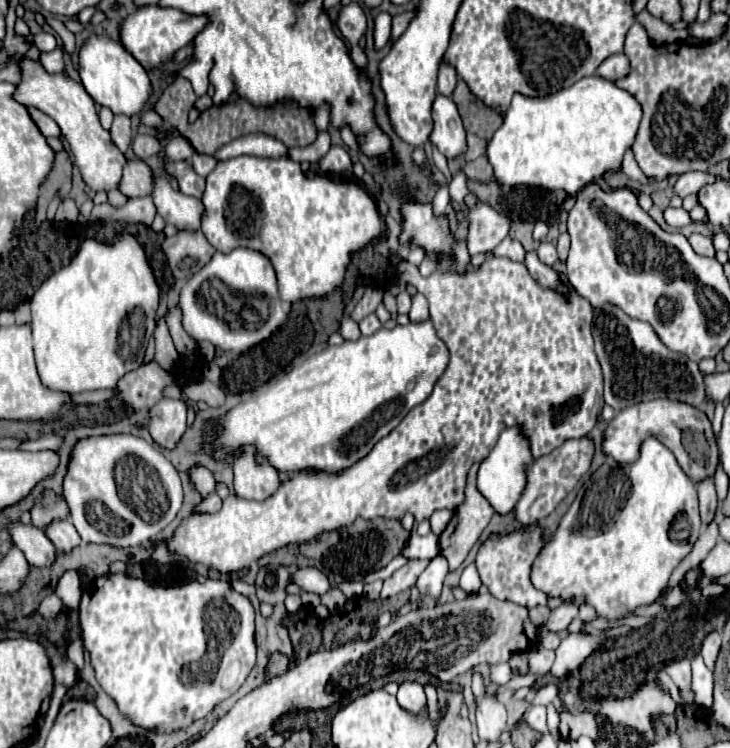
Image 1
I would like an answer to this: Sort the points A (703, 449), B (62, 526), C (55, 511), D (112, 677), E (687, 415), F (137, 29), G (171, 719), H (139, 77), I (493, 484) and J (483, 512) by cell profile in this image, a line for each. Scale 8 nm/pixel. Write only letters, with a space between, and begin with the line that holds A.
A E
B
C
D G
F
H
I
J

